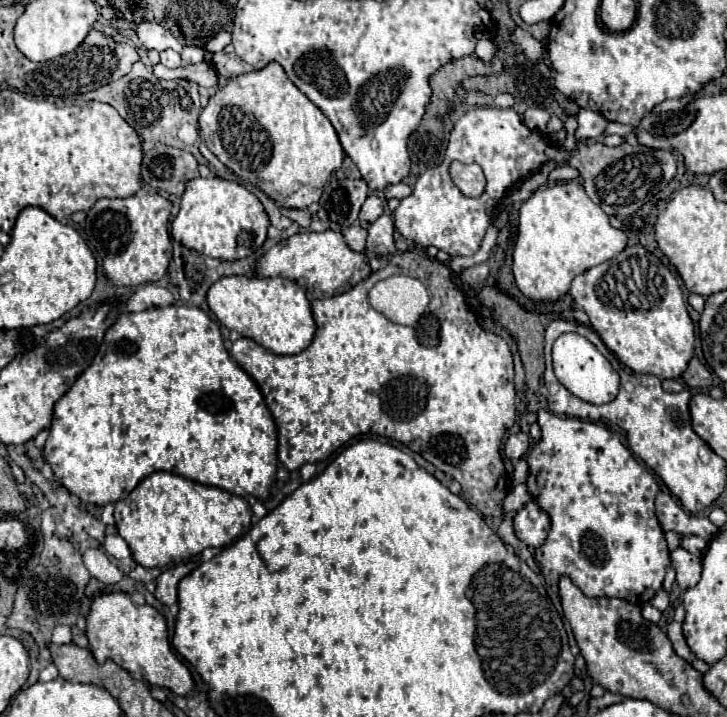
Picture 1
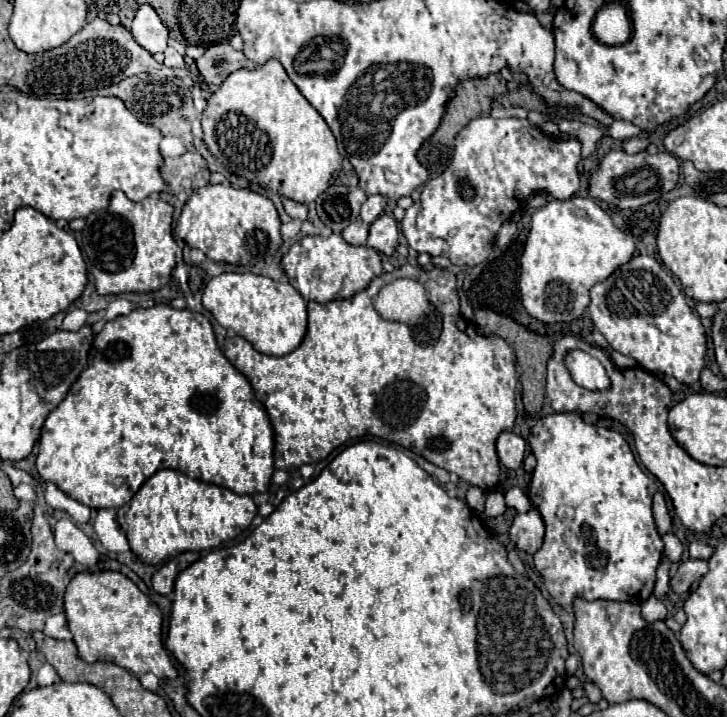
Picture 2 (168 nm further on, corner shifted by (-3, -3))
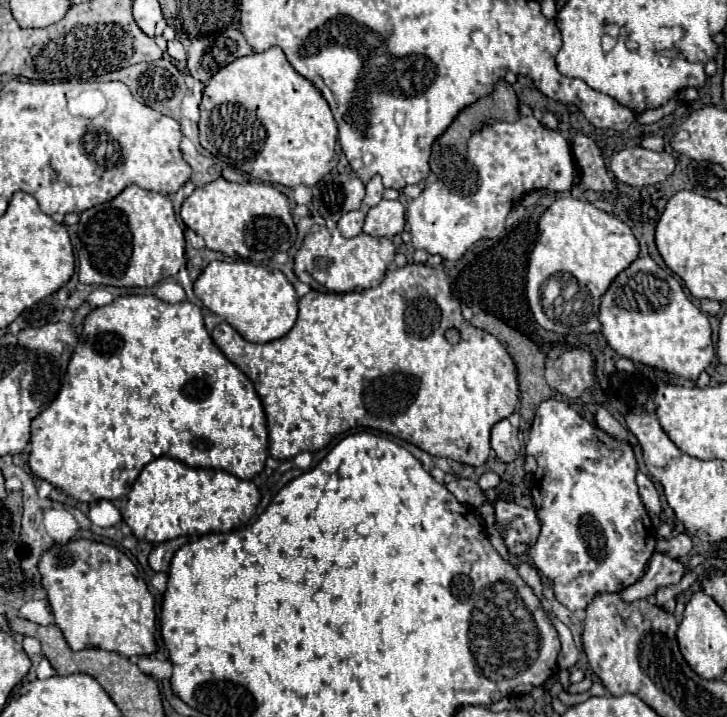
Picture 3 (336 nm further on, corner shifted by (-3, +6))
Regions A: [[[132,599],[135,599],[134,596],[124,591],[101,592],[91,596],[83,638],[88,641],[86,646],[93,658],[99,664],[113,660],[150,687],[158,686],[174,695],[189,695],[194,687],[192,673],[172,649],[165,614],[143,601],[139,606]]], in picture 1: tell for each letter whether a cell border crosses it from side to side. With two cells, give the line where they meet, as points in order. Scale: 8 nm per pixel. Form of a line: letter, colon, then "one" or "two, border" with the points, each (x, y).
A: one

